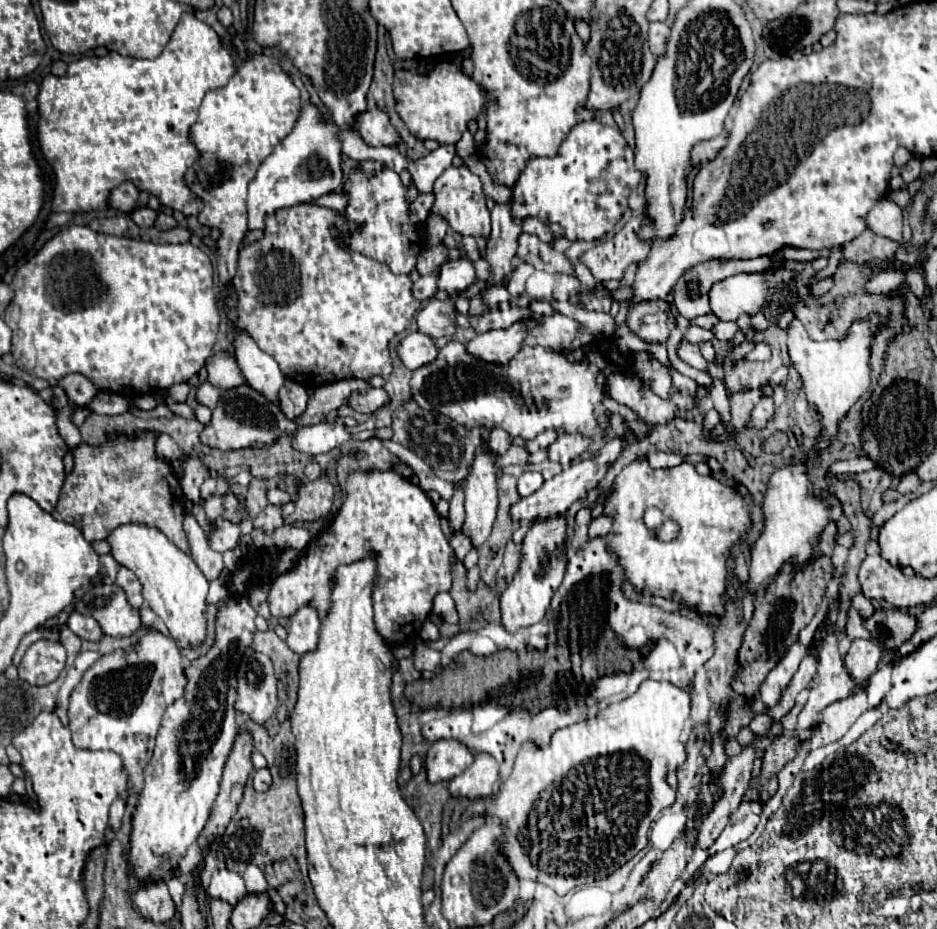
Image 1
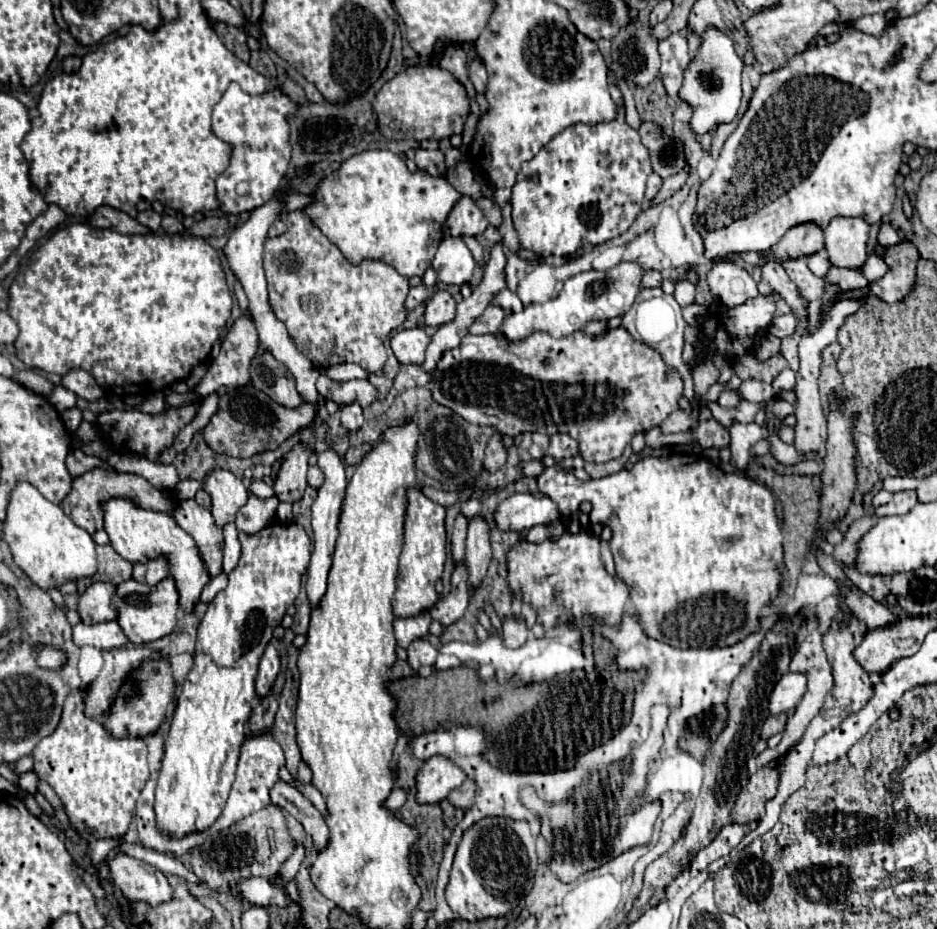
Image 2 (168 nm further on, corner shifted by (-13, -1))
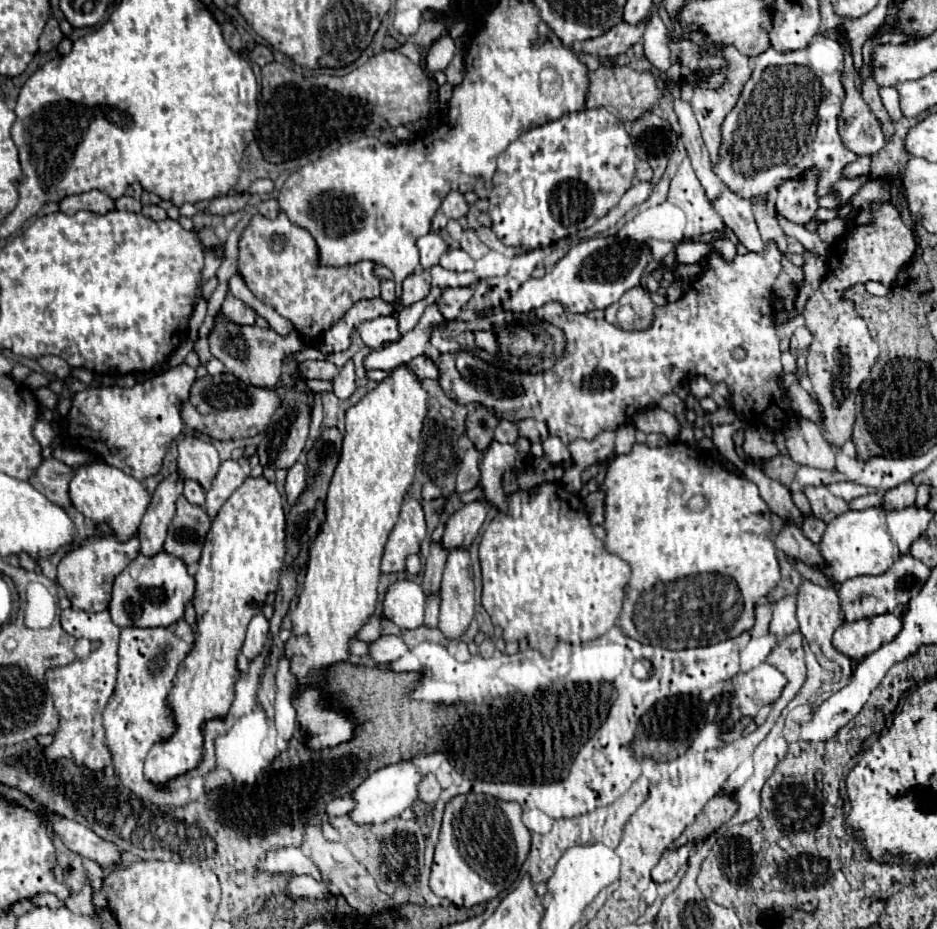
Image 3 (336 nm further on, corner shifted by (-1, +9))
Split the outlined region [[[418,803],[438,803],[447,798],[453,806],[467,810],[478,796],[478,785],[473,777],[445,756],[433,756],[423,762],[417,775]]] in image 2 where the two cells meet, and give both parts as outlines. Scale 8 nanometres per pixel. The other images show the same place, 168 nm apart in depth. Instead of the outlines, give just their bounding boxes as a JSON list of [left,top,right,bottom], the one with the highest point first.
[[416,757,465,803],[446,776,478,810]]

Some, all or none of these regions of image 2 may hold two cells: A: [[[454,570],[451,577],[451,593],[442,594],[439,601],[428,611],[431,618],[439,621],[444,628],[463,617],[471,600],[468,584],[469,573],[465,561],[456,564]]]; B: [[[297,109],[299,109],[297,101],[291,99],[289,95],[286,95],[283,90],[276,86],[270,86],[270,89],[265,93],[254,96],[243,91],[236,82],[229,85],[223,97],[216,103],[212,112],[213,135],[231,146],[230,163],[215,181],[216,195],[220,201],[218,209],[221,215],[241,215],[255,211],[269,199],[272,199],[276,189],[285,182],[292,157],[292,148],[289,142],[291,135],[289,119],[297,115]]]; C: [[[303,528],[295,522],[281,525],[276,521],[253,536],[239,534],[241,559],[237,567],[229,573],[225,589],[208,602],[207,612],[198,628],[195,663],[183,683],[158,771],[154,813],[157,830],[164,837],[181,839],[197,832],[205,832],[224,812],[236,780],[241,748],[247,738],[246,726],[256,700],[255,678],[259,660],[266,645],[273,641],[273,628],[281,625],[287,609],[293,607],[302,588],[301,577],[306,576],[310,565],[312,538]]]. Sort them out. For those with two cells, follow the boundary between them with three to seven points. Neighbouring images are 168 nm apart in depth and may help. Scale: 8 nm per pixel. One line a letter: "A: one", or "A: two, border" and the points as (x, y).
A: one
B: one
C: one

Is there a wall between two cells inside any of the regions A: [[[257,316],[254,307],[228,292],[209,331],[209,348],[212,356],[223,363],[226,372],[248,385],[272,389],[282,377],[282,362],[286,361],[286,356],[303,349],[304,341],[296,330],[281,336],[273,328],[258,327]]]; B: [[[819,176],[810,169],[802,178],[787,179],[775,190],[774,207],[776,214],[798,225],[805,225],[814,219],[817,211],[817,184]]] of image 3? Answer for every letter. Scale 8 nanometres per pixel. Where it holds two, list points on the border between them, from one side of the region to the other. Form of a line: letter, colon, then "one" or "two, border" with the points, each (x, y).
A: two, border (219, 312), (232, 322), (255, 324)
B: one

